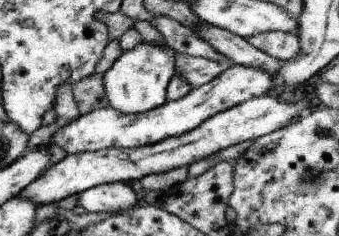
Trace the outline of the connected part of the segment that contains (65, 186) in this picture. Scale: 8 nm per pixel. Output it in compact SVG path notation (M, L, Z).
M299 90L298 94L297 101L293 104L280 100L270 92L250 98L216 115L211 115L194 129L182 135L167 137L150 145L135 148L104 148L93 152L66 154L64 158L48 166L34 181L22 188L16 197L26 198L39 207L64 199L68 195L78 195L100 184L135 182L136 179L140 180L141 177L152 175L152 173L164 173L182 165L188 166L194 161L208 158L227 147L246 140L255 140L288 125L292 117L299 116L300 111L307 108L312 96L308 90Z

